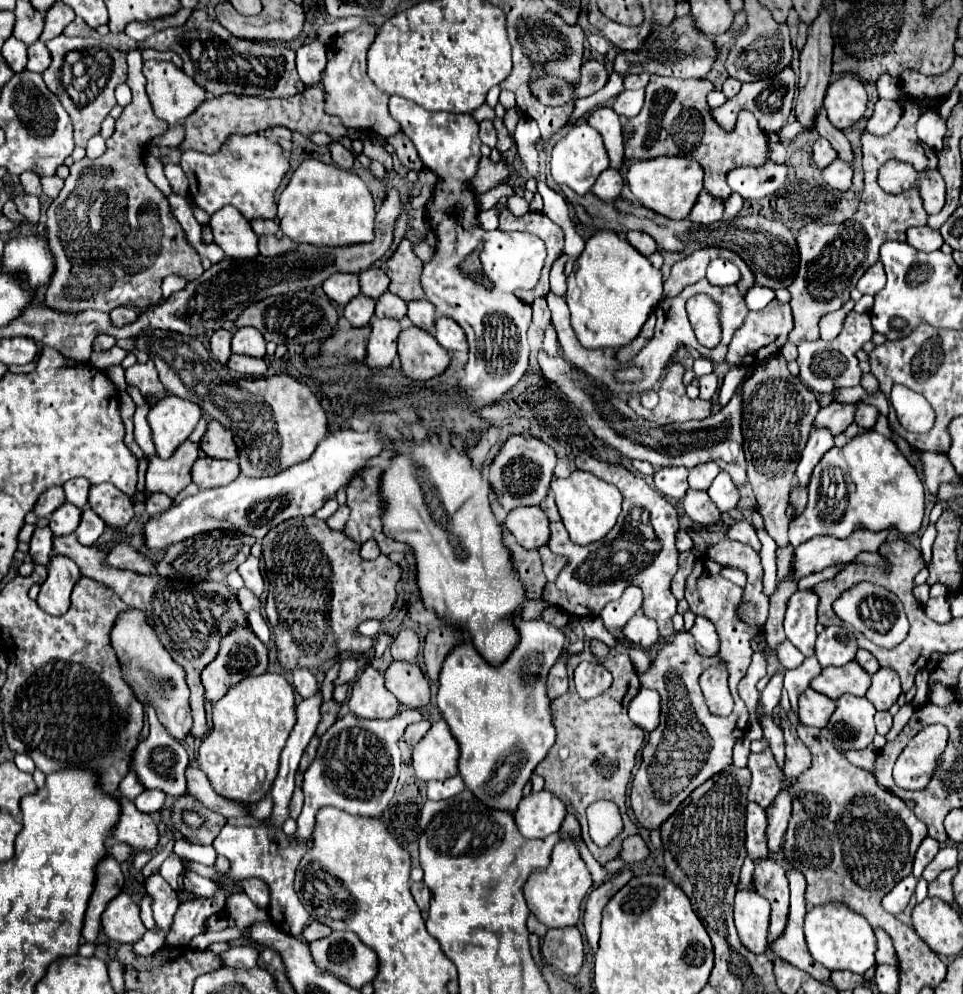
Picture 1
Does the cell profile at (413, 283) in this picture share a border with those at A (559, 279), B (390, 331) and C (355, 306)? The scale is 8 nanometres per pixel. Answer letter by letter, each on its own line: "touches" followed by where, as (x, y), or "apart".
A: apart
B: apart
C: apart

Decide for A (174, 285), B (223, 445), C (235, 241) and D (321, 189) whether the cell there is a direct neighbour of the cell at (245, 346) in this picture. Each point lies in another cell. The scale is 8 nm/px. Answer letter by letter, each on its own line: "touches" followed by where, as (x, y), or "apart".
A: apart
B: apart
C: apart
D: apart

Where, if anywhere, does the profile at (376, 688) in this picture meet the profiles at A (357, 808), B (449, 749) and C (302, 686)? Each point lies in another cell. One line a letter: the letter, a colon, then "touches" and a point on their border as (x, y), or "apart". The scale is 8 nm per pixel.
A: touches (374, 719)
B: apart
C: apart

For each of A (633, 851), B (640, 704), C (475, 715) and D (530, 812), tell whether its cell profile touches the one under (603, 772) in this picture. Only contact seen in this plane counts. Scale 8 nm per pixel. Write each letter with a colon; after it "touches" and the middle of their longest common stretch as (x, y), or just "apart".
A: touches (623, 839)
B: touches (629, 715)
C: touches (555, 739)
D: touches (559, 799)

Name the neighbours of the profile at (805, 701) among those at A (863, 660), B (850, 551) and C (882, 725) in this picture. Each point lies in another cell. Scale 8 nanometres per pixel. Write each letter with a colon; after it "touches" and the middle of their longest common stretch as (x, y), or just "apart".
A: apart
B: apart
C: apart

